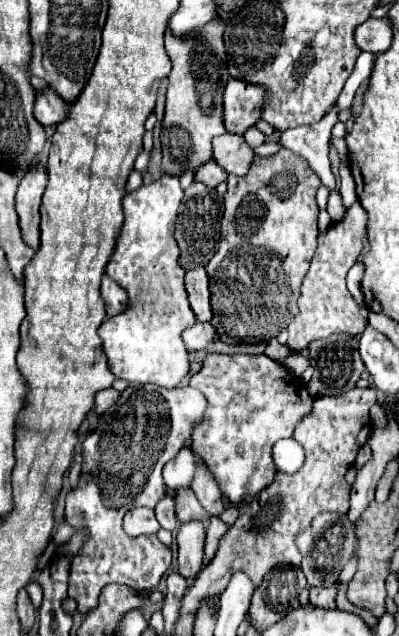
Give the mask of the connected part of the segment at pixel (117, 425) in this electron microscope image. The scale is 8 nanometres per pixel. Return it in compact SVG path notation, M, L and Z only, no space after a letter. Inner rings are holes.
M127 387L111 411L99 417L95 431L83 441L83 477L77 491L67 495L65 517L73 529L87 527L91 531L89 539L81 551L71 559L69 575L69 597L77 601L81 613L97 607L99 593L107 583L121 583L133 591L149 591L157 587L161 575L171 565L171 549L165 547L157 537L131 537L123 531L123 515L131 507L155 509L157 503L167 497L167 485L163 481L163 467L167 461L175 459L181 447L191 439L193 427L203 419L207 411L207 399L193 387L177 387L175 391L163 391L163 387Z

